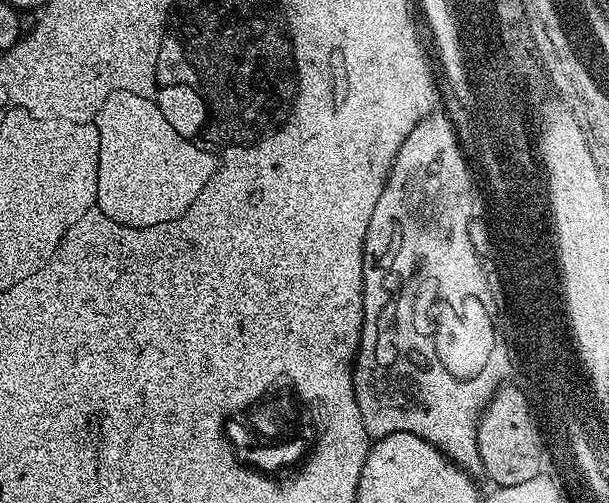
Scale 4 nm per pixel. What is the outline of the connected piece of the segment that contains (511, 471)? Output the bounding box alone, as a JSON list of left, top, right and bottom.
[477,386,546,487]

